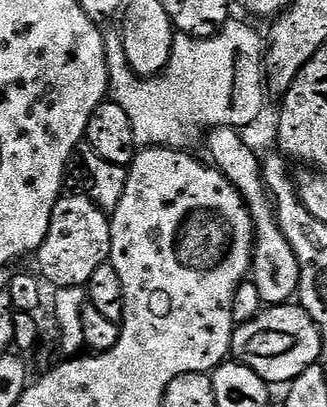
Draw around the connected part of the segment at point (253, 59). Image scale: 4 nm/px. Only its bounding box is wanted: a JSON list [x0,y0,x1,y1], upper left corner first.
[105,18,267,150]

